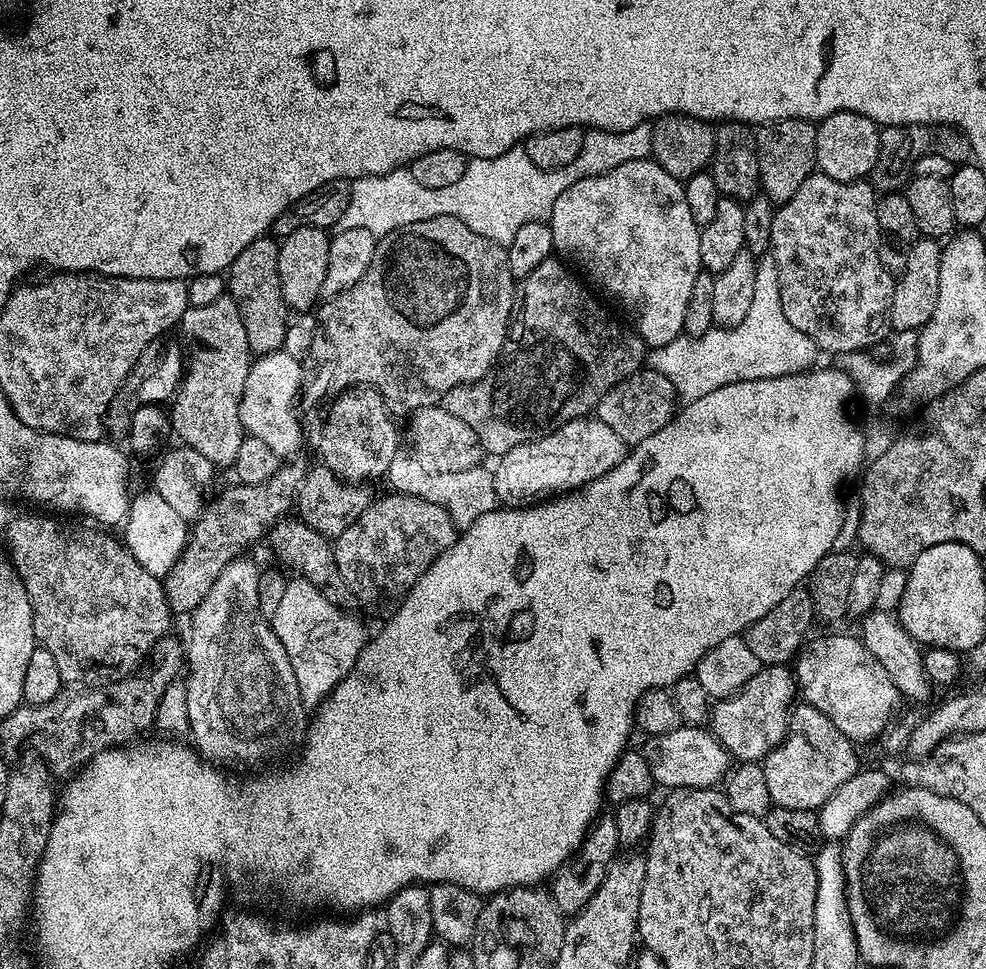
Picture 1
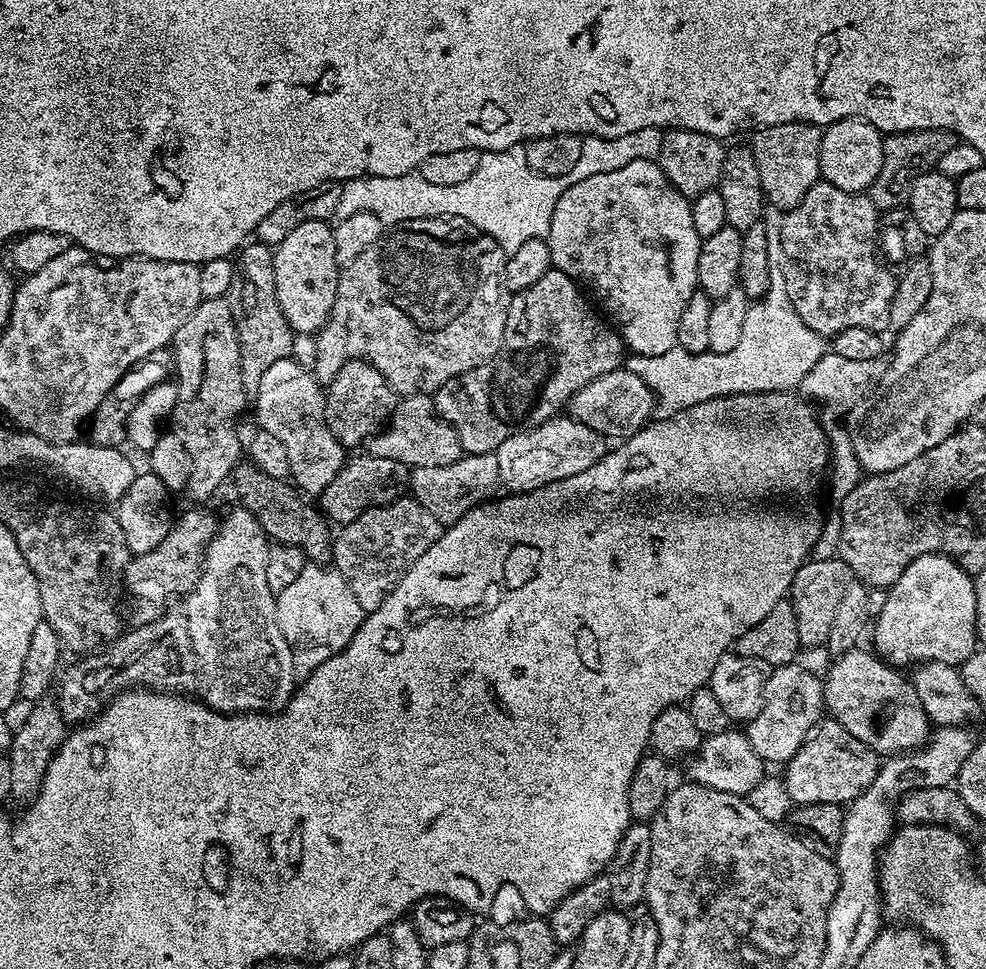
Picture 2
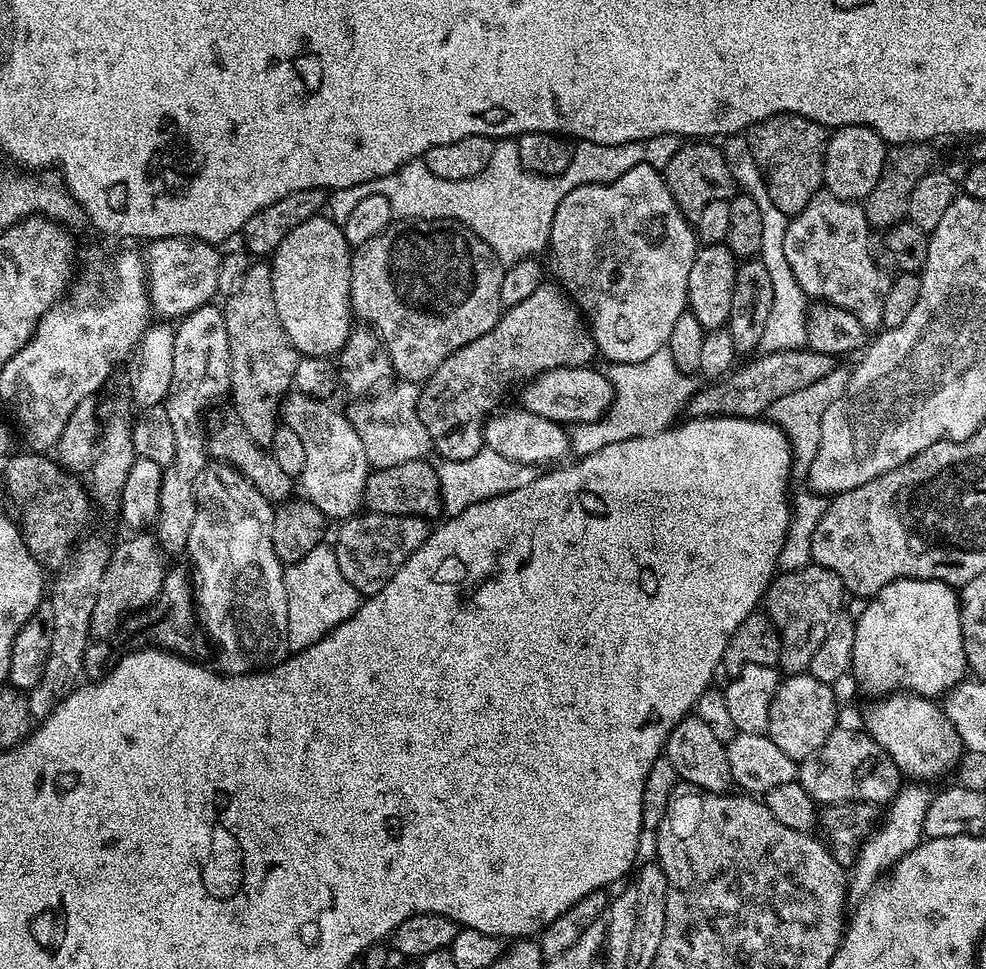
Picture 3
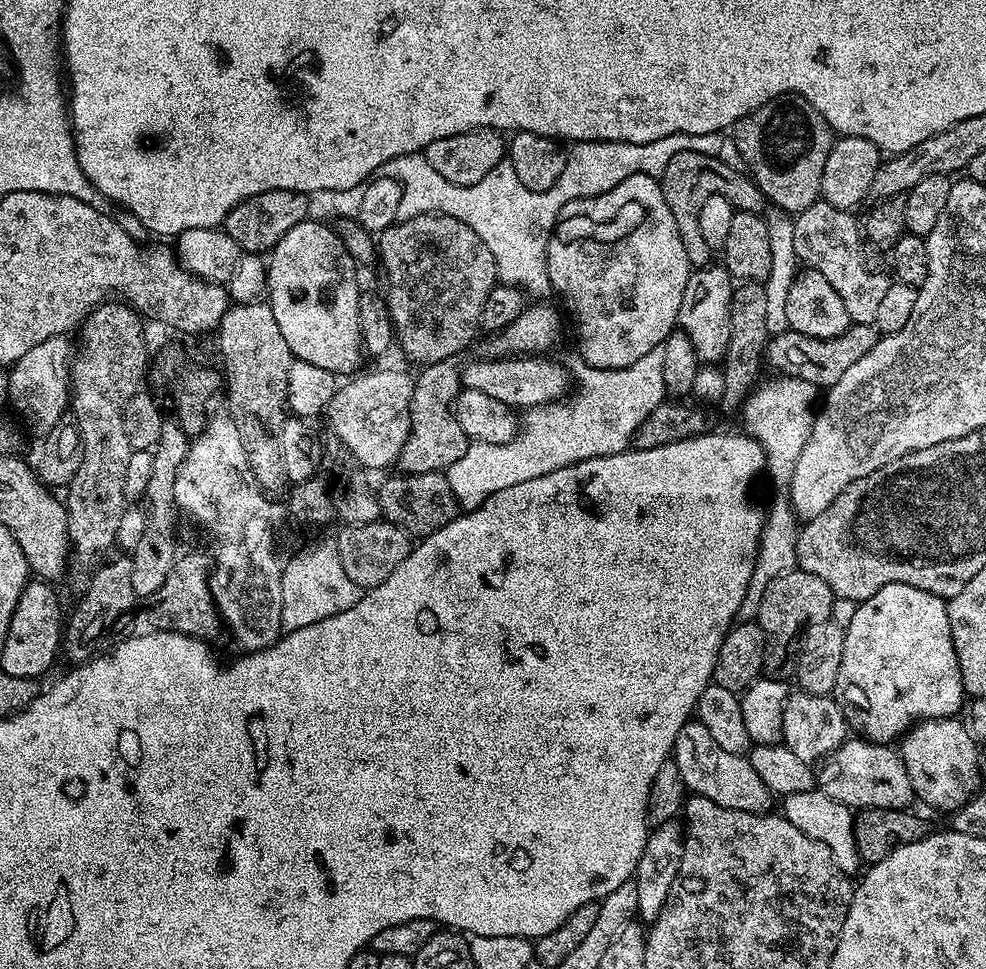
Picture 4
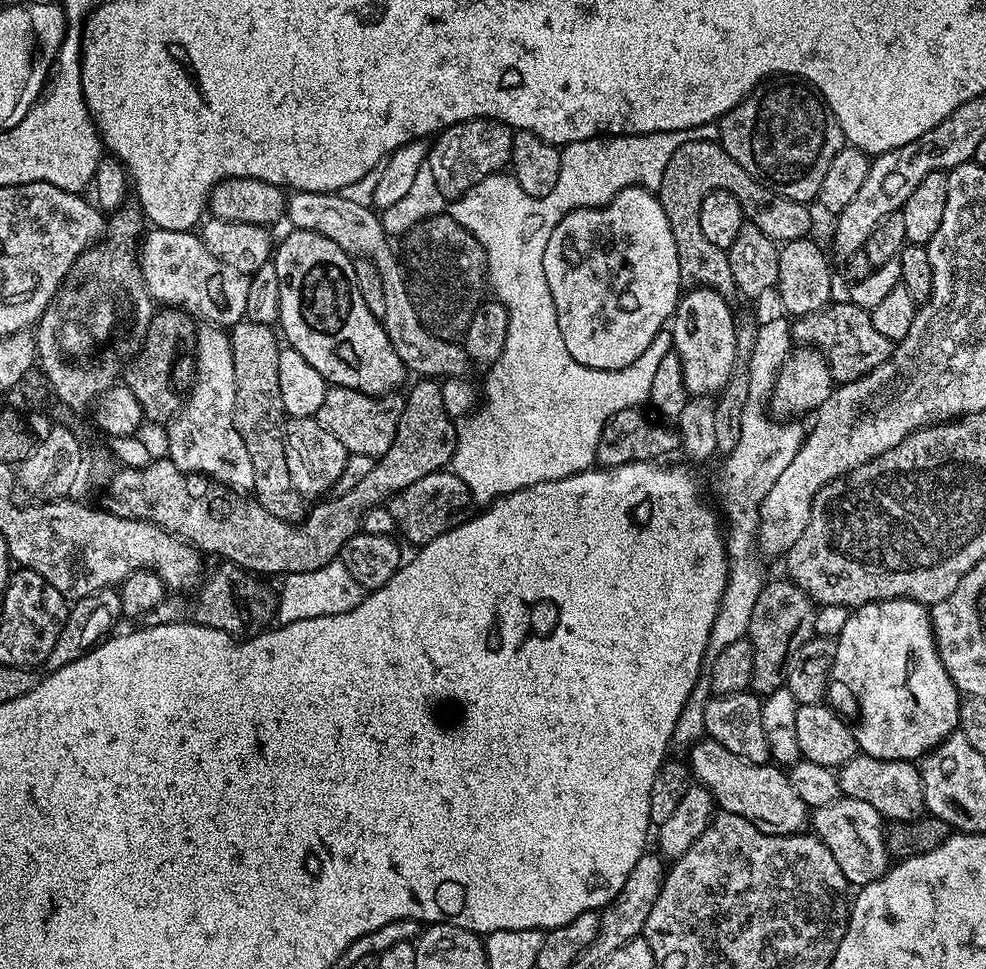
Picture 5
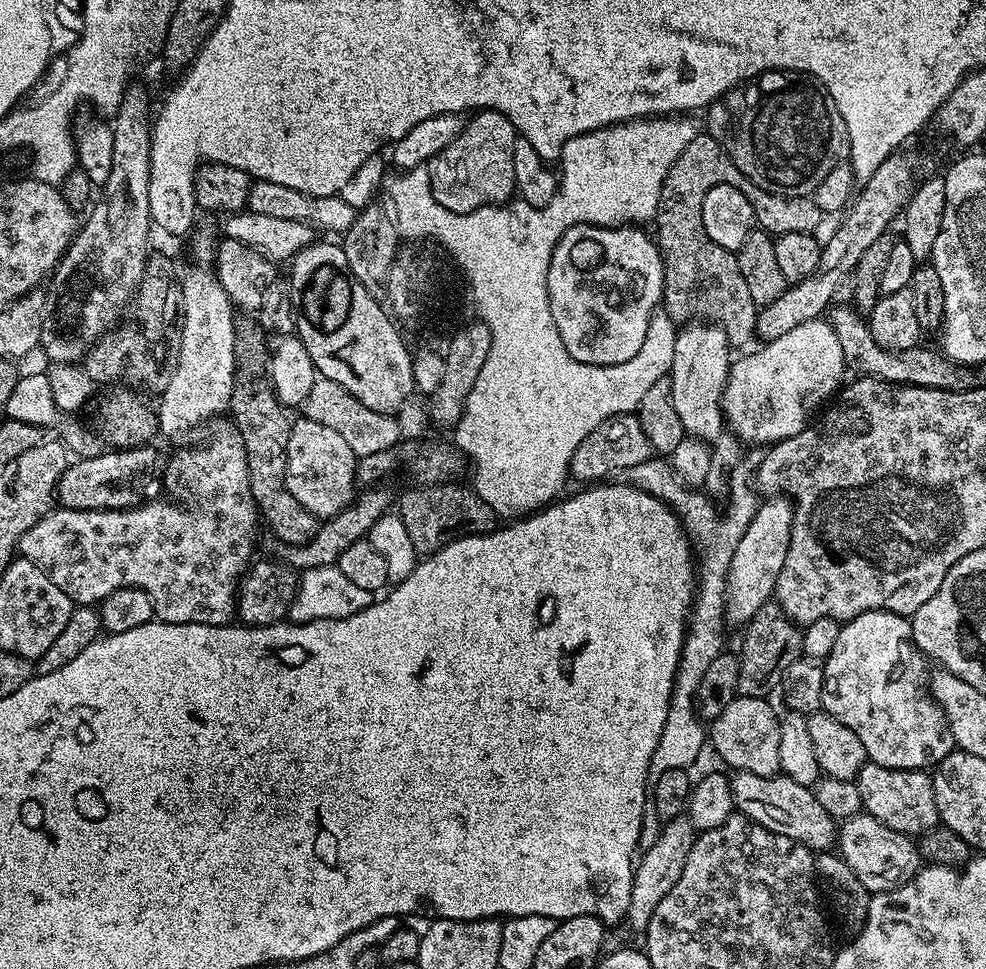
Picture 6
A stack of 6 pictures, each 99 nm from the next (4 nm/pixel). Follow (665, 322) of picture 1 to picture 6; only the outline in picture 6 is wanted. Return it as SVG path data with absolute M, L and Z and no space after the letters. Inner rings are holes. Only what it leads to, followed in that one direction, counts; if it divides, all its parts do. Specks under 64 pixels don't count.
M579 224L566 230L556 243L548 271L550 314L554 314L554 326L558 326L570 358L594 366L614 366L638 354L650 318L664 299L664 260L655 239L644 230L640 226L600 228L597 224Z

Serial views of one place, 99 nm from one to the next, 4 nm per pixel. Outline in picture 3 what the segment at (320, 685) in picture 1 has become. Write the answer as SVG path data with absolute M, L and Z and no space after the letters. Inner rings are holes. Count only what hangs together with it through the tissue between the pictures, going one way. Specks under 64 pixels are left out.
M323 542L314 546L301 561L287 565L284 569L284 585L286 586L286 634L288 647L292 652L300 652L314 642L318 642L326 633L335 630L339 624L346 622L360 608L362 597L338 567L335 547L331 543Z

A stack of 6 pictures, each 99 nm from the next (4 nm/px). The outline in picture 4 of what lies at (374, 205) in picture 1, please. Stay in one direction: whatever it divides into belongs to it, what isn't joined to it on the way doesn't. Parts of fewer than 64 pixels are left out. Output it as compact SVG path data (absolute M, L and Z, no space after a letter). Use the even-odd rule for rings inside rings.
M724 132L697 136L674 134L645 144L621 140L581 140L571 145L568 161L558 182L554 182L554 186L545 192L535 192L522 186L522 182L518 182L518 174L514 174L514 166L507 162L494 166L494 170L490 170L482 182L474 182L474 186L458 186L446 182L446 178L430 166L423 154L401 156L394 164L395 175L402 186L402 202L398 202L396 218L402 221L421 214L439 214L466 222L466 226L470 226L470 230L486 242L486 250L494 254L499 283L515 284L529 297L544 298L550 292L548 239L552 237L552 227L566 202L606 194L606 190L614 190L618 182L626 182L626 178L639 172L660 178L674 154L718 150L716 148L722 147L724 140L726 144Z

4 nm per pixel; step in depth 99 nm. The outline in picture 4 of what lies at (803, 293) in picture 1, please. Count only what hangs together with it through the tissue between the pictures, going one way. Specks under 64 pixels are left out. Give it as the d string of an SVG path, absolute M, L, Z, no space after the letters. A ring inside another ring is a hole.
M823 198L814 201L810 206L806 206L806 210L795 213L792 222L792 225L794 226L794 254L796 255L797 261L799 261L804 268L813 268L814 270L818 270L818 274L822 274L822 278L826 278L826 282L830 282L830 286L834 286L834 290L838 290L838 298L842 298L842 306L846 306L846 314L850 314L853 324L875 325L876 319L878 318L878 306L882 303L882 298L886 295L886 290L890 283L889 277L884 277L880 272L871 272L871 270L864 265L864 256L860 253L860 240L862 244L862 236L859 231L856 231L856 233L851 232L848 228L832 228L832 216L835 217L836 215L836 208L827 204Z

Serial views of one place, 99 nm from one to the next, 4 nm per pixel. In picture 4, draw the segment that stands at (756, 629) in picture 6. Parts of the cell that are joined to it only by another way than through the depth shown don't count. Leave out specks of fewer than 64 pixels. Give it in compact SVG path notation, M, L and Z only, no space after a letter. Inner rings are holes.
M789 570L774 578L770 586L766 586L766 594L762 594L758 623L766 638L766 654L764 666L769 673L780 674L784 667L800 651L800 645L817 626L832 619L832 591L822 578L814 578L814 574L799 570Z

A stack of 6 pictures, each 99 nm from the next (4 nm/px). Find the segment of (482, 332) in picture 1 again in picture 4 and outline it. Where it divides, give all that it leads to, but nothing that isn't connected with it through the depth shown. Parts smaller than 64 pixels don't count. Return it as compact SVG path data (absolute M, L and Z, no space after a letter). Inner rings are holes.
M421 214L402 220L392 224L378 236L378 264L380 260L380 268L384 271L384 284L388 289L383 289L382 295L388 303L388 312L392 315L392 326L394 329L394 340L400 348L416 363L416 366L433 364L439 360L451 360L459 357L459 352L475 338L476 332L481 331L480 319L482 318L482 309L486 307L486 298L490 298L490 290L496 287L498 277L496 275L496 263L494 262L494 254L490 254L490 250L486 250L486 242L482 242L482 238L478 238L478 234L474 234L474 230L470 230L470 226L466 226L466 222L458 222L458 218L450 218L449 216L441 216L439 214Z

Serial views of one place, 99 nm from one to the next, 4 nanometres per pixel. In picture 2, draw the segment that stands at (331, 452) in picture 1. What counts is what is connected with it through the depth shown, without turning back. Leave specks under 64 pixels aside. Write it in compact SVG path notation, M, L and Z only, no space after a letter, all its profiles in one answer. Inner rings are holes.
M351 360L334 374L326 386L326 411L328 424L333 434L345 446L363 445L376 435L382 425L391 417L398 403L398 394L386 382L383 372L379 372L369 360Z

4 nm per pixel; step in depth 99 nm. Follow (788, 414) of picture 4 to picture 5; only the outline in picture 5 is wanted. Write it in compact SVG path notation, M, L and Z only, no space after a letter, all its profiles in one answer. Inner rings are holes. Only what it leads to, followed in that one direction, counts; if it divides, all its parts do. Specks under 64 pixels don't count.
M779 315L757 325L754 348L748 359L750 394L742 410L741 437L738 438L734 450L727 453L726 464L716 482L715 503L718 505L719 515L726 521L728 585L720 603L720 613L710 634L707 650L709 657L722 654L722 650L726 650L730 642L738 642L747 637L754 602L758 602L758 594L766 583L766 575L764 576L759 562L756 561L756 535L760 529L762 498L766 498L766 490L770 490L770 486L778 482L782 470L786 470L786 466L794 462L795 455L804 445L805 425L800 425L796 420L773 418L765 406L776 384L776 376L794 346L791 321L785 315Z

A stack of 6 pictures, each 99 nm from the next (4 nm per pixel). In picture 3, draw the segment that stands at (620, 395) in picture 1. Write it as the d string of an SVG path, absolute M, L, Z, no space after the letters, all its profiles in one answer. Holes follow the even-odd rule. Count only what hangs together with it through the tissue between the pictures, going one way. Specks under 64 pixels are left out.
M595 367L555 368L538 374L523 385L519 403L524 411L538 414L561 426L575 426L598 422L612 405L612 384L603 371L595 372Z

